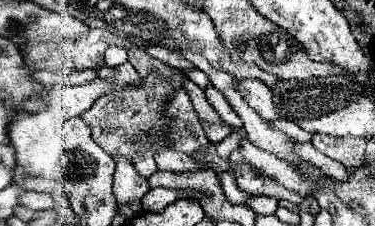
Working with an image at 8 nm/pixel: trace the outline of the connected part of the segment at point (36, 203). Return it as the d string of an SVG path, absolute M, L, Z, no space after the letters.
M25 191L19 197L19 203L33 210L49 210L53 208L53 198L49 194Z

